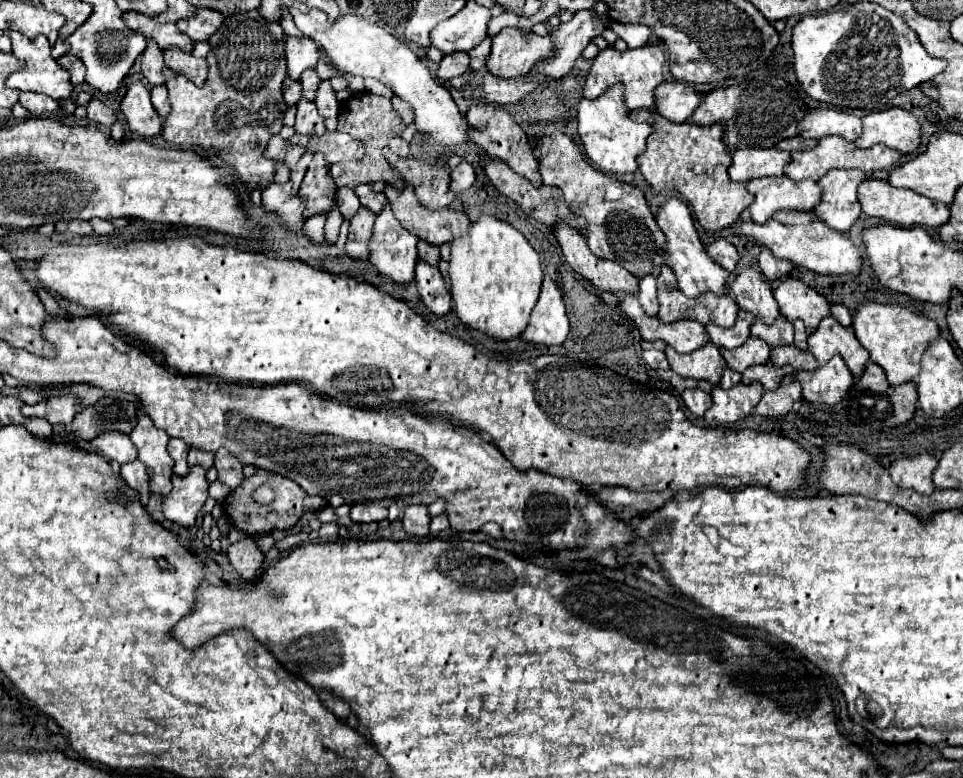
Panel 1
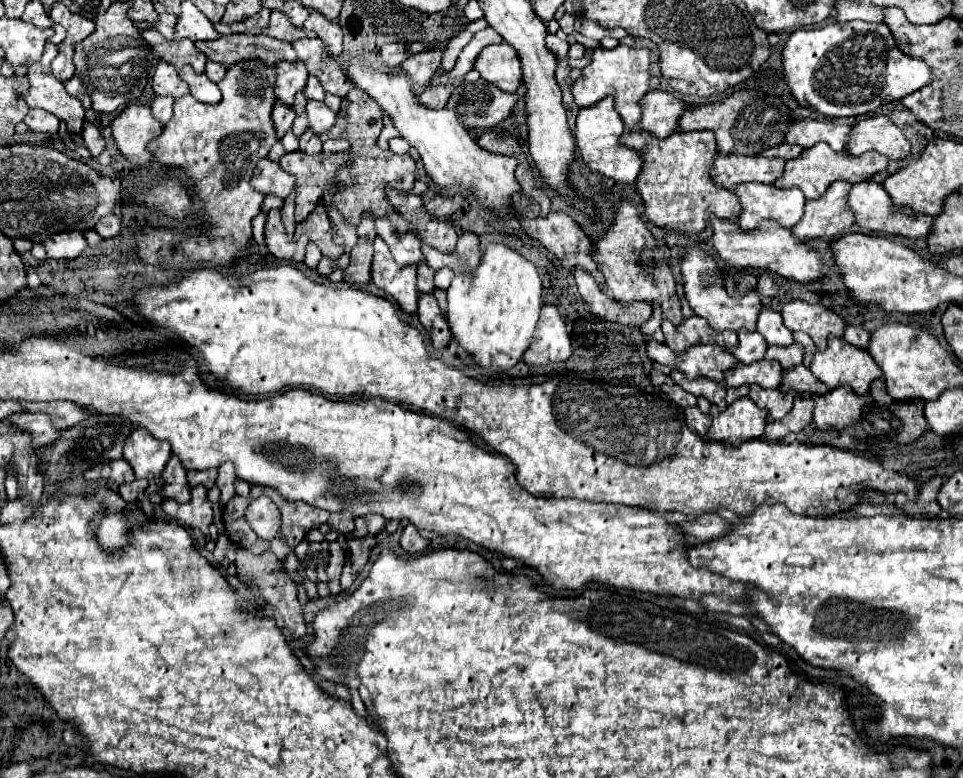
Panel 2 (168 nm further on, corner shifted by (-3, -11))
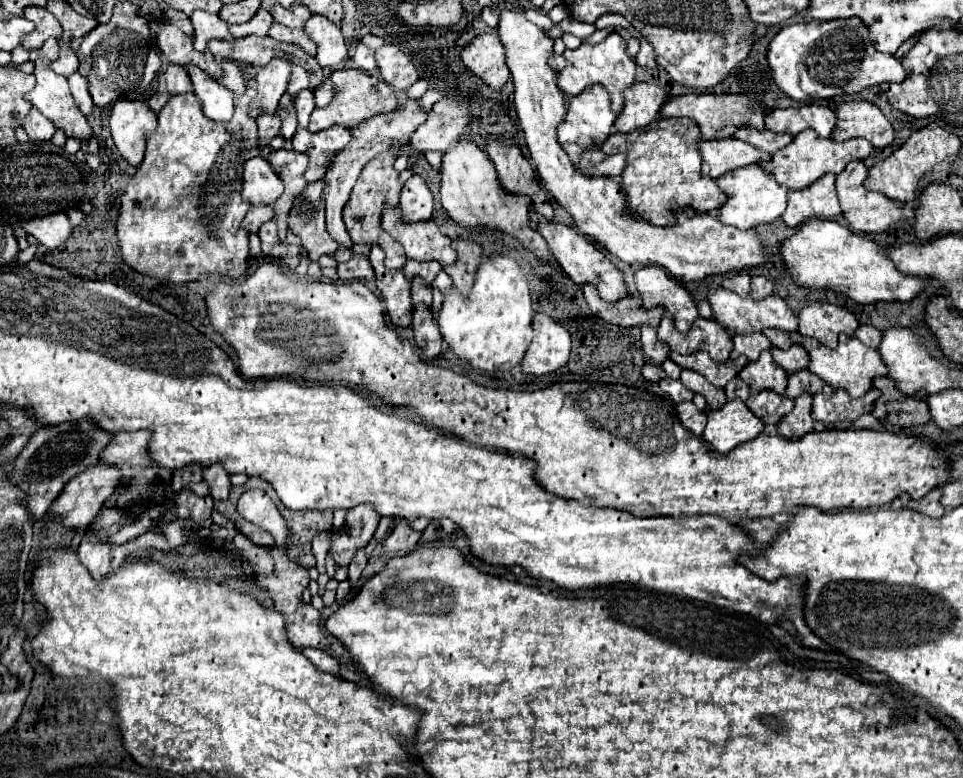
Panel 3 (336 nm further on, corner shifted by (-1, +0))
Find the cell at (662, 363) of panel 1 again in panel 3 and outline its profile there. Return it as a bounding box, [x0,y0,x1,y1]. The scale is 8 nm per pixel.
[641,365,667,383]

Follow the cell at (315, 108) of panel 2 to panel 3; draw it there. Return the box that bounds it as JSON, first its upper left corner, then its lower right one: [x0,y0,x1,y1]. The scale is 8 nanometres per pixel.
[295,89,315,127]

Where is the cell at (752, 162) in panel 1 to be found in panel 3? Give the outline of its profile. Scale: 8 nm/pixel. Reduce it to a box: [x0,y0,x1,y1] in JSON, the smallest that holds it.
[699,137,769,177]

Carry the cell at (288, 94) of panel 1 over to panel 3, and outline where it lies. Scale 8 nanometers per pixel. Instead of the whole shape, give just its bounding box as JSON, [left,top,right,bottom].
[257,115,281,149]

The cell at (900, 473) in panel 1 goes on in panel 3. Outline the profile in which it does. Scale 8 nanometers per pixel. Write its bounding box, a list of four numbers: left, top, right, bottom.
[905,487,945,517]

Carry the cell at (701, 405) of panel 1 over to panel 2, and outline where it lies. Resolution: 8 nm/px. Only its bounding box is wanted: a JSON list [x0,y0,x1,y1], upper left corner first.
[685,406,711,436]

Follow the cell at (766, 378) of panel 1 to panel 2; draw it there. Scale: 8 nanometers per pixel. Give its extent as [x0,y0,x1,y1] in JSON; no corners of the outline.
[749,384,795,420]

